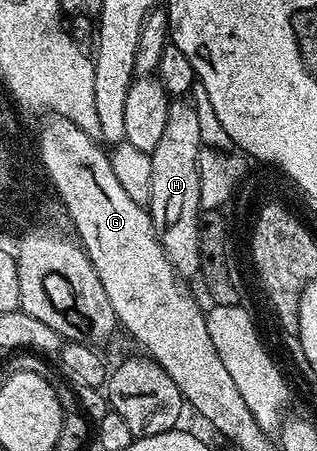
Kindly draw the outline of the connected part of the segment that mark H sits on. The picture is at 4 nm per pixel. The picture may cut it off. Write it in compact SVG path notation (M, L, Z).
M186 102L171 103L168 110L168 122L156 150L150 157L150 203L148 211L150 221L154 223L154 232L158 235L160 246L168 262L179 277L199 275L200 262L200 170L198 153L204 147L202 141L202 120L198 112Z

